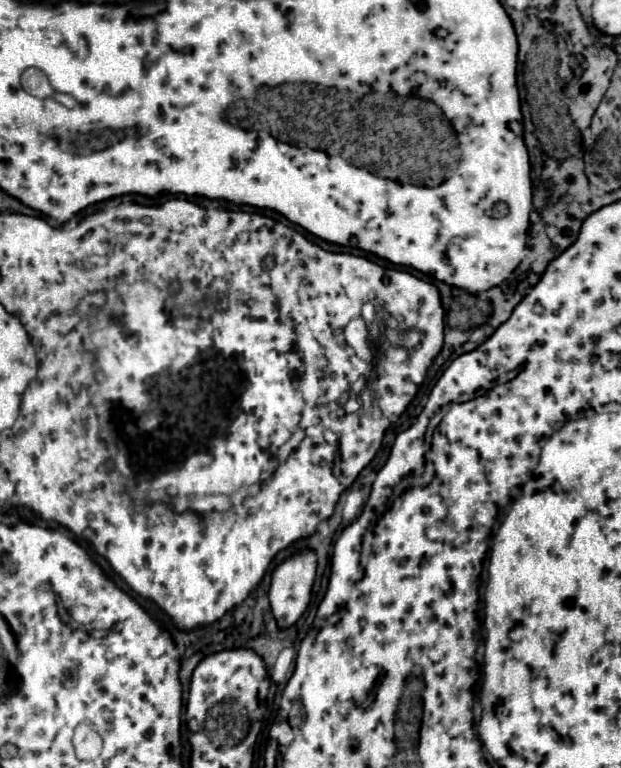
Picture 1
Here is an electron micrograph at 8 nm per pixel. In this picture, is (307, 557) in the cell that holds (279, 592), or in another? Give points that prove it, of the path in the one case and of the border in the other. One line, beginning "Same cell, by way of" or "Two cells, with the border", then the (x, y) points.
Same cell, by way of (298, 563)

